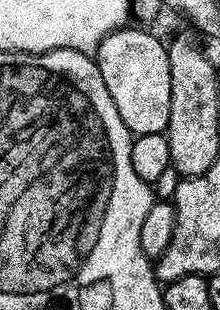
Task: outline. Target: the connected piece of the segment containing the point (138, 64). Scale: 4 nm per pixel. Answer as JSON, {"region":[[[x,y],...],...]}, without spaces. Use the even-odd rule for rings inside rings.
{"region":[[[131,27],[107,35],[95,51],[95,61],[117,112],[132,135],[164,133],[172,101],[172,72],[166,43],[145,31],[148,29]]]}

